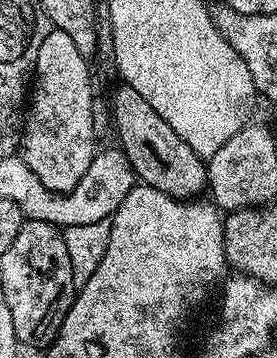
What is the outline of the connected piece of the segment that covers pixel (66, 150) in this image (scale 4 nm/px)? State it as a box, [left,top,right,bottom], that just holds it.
[22,28,98,192]

